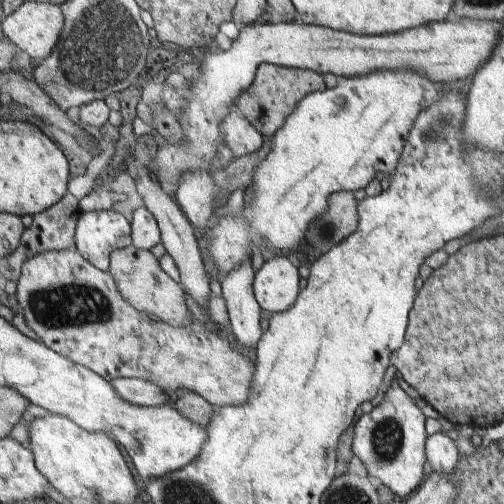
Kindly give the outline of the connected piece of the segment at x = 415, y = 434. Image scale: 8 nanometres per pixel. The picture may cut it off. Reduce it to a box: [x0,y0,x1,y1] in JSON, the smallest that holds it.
[353,375,425,498]

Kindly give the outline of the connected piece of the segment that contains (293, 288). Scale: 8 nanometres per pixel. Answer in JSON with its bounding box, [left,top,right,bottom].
[254,256,302,314]

